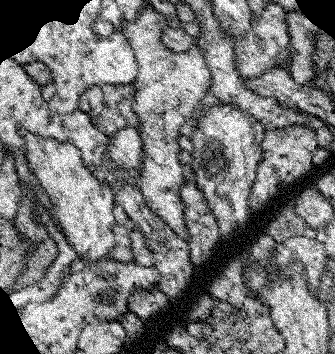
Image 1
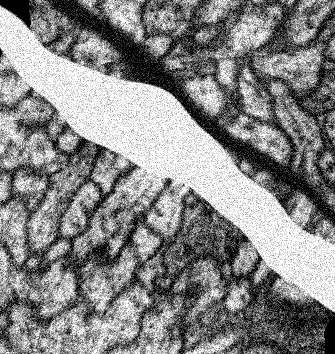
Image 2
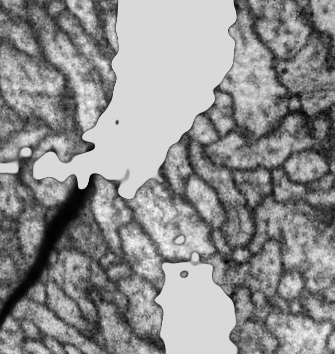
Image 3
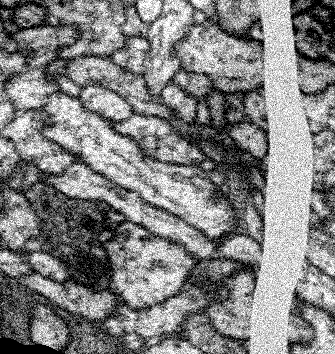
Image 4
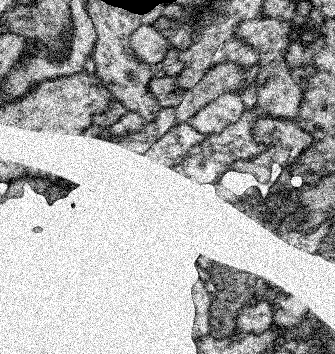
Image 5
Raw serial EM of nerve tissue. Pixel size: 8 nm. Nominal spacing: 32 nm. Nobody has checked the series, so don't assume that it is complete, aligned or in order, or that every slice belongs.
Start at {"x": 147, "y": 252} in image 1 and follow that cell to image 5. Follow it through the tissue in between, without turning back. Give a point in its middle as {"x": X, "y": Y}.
{"x": 132, "y": 122}

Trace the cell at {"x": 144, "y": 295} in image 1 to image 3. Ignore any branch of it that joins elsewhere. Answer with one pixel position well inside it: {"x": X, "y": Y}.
{"x": 256, "y": 186}

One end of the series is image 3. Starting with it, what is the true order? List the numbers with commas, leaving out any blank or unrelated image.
3, 4, 2, 5, 1

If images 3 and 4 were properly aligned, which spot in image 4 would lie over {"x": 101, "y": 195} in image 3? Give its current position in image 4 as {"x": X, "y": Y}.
{"x": 91, "y": 189}

